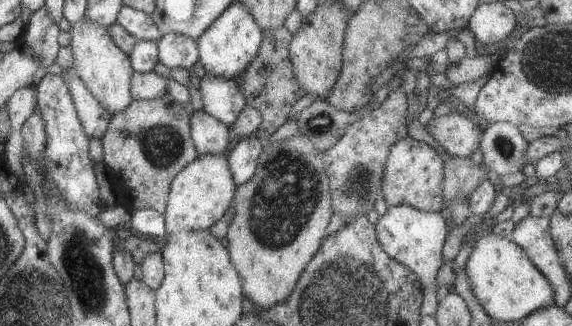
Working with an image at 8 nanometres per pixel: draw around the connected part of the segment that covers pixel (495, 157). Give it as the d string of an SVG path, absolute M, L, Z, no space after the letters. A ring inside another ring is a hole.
M492 122L483 126L481 131L479 146L483 165L499 177L503 177L506 173L521 171L522 157L527 144L517 126L507 122Z

